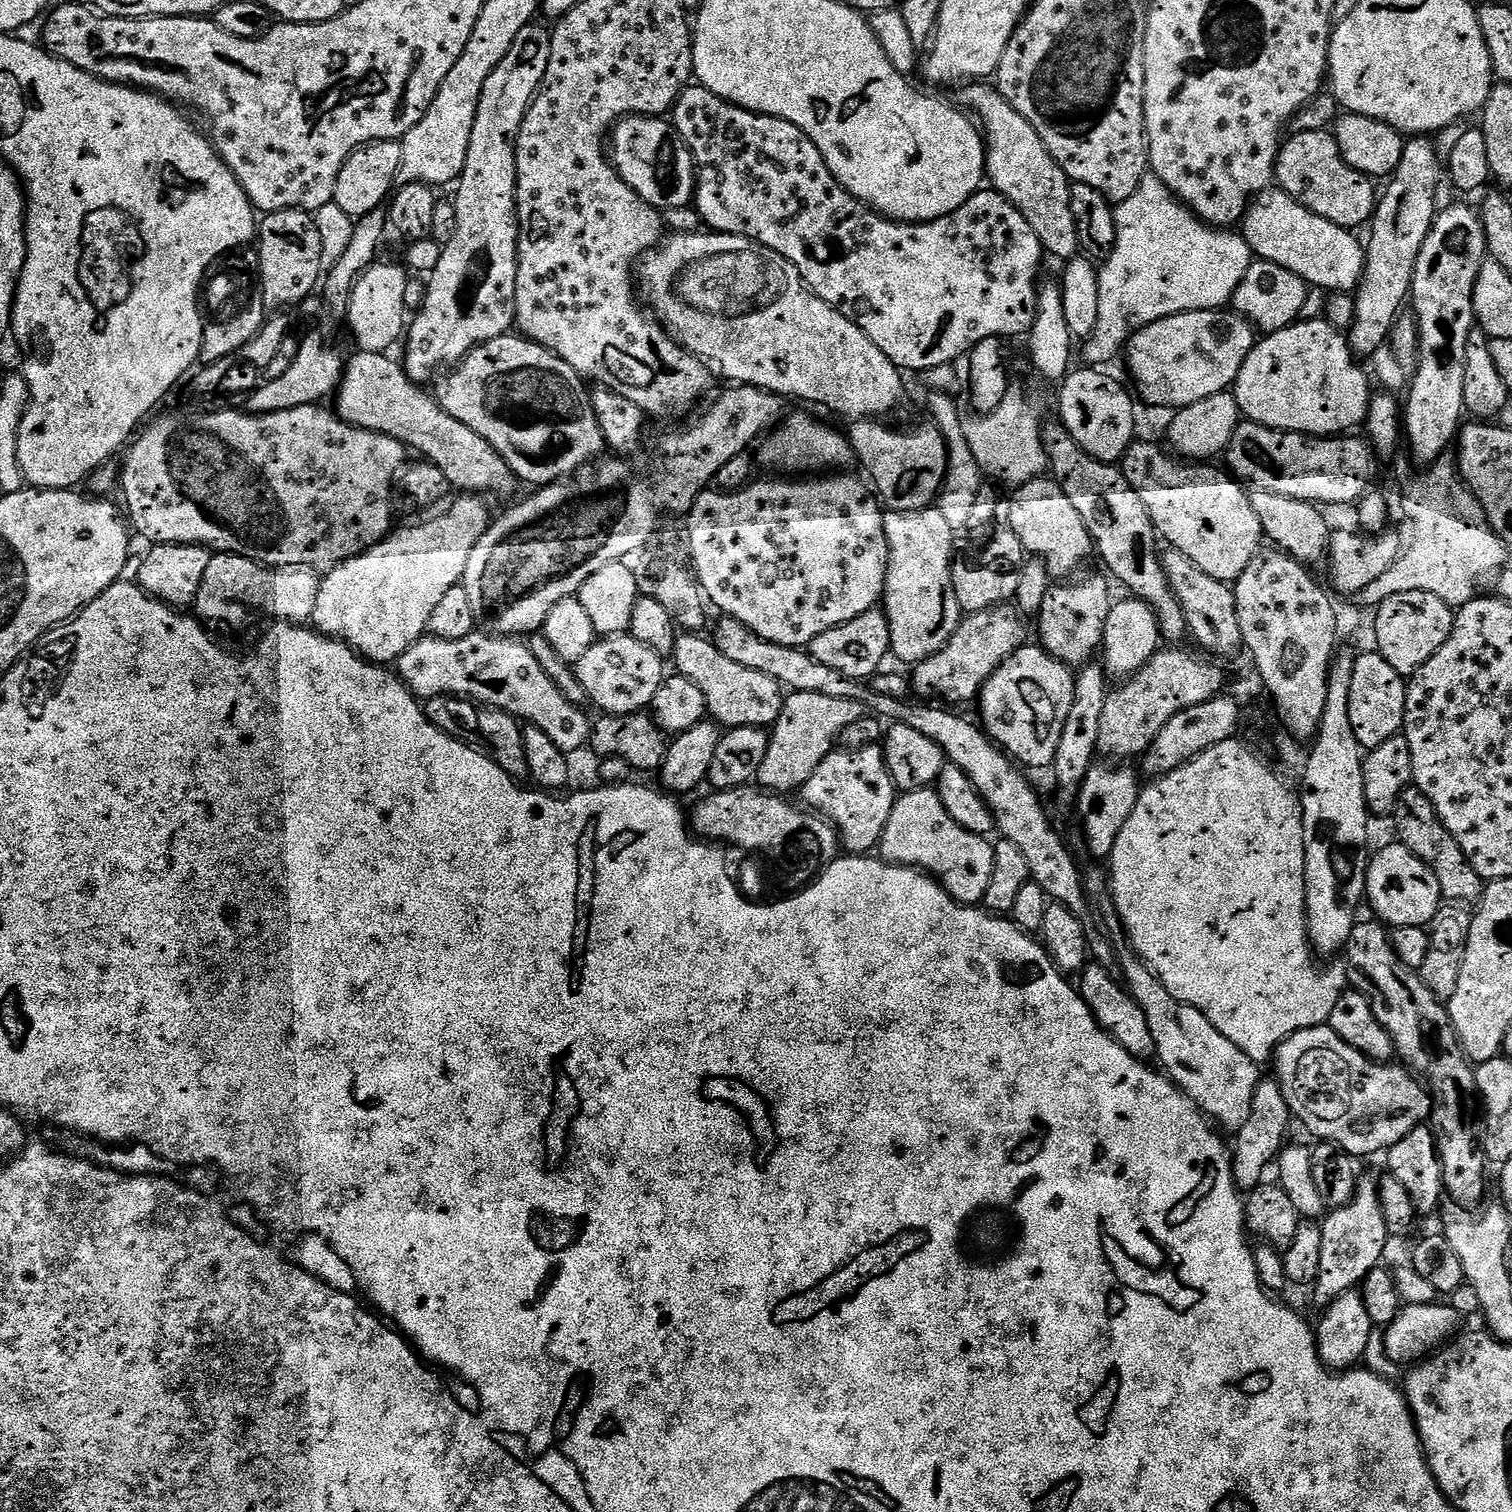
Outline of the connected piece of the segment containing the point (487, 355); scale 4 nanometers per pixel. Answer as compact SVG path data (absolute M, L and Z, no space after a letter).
M519 334L499 336L491 340L488 344L476 345L470 355L465 356L459 365L453 367L447 374L441 375L435 381L435 384L434 395L437 404L440 405L440 409L446 414L450 414L450 418L458 418L458 422L462 422L462 426L470 426L470 430L474 430L474 434L486 438L486 442L490 442L490 446L494 446L496 453L508 464L509 470L516 477L517 481L524 483L525 480L526 483L532 484L531 486L555 484L579 472L585 464L593 463L603 453L600 451L605 451L606 441L602 430L598 426L598 418L592 409L589 393L587 391L584 393L584 387L586 387L585 381L577 376L566 362L562 362L562 358L558 358L553 352L542 347L541 344L536 344L533 340Z

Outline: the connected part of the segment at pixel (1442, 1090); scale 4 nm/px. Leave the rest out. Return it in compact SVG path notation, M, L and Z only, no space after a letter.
M1357 922L1352 927L1352 933L1346 945L1348 964L1346 963L1346 980L1355 991L1360 992L1370 1002L1370 1010L1374 1010L1374 1018L1382 1022L1391 1047L1396 1047L1399 1059L1417 1077L1426 1081L1430 1093L1430 1124L1436 1133L1436 1143L1440 1153L1440 1166L1444 1175L1444 1191L1447 1199L1464 1207L1464 1210L1474 1210L1484 1200L1484 1164L1486 1157L1478 1147L1478 1124L1472 1121L1472 1096L1474 1092L1474 1068L1467 1056L1460 1049L1456 1032L1452 1029L1452 1020L1448 1017L1448 1009L1426 986L1419 971L1408 968L1400 961L1398 954L1392 948L1392 937L1389 929L1383 923Z

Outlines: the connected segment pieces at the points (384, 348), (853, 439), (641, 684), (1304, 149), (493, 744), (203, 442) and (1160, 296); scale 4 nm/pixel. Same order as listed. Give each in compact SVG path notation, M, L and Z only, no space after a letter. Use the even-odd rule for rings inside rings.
M378 262L356 280L348 300L346 319L356 342L356 348L366 353L387 353L406 330L406 296L409 271L403 266Z
M865 418L855 421L851 425L852 429L847 429L846 435L852 444L855 459L858 464L860 460L861 466L868 471L867 479L887 511L917 512L937 503L944 476L947 474L947 444L934 423L925 423L918 425L913 432L899 432L896 428L887 428L879 419Z
M630 634L609 636L597 639L595 644L582 654L582 658L575 661L574 669L578 682L585 688L589 701L595 703L601 709L601 713L610 716L625 716L631 712L645 711L651 705L654 694L658 694L658 686L662 686L666 675L666 669L662 661L661 653L655 652L651 646L642 640L635 640Z
M1331 131L1292 132L1281 143L1276 159L1276 179L1279 191L1294 198L1306 210L1349 230L1369 223L1378 203L1378 188L1371 179L1354 170L1342 158L1338 142Z
M439 696L433 700L423 701L422 707L426 718L434 726L438 726L448 736L454 736L457 740L467 741L468 737L468 716L476 716L472 728L476 736L481 740L483 751L491 756L492 761L502 770L506 770L512 777L521 778L529 775L526 766L526 748L524 746L524 728L521 721L516 717L499 712L497 708L490 708L459 696Z
M307 404L298 406L294 410L259 414L253 414L247 410L200 412L194 413L193 416L157 415L131 441L130 447L123 453L124 468L122 464L118 472L118 488L119 491L124 491L123 507L126 509L127 519L135 535L137 532L138 535L145 536L149 540L147 542L149 545L200 544L203 548L216 552L233 552L239 556L245 556L270 568L311 568L317 573L324 574L329 568L336 568L344 560L360 556L367 548L381 544L393 531L394 481L406 464L404 460L406 449L402 442L370 430L352 428L345 420L341 420L335 411L328 409L327 412L320 404Z
M1151 174L1144 176L1142 182L1138 186L1138 190L1134 190L1134 194L1130 194L1130 198L1126 198L1126 202L1115 205L1116 213L1116 245L1114 250L1108 255L1108 259L1099 265L1100 285L1098 286L1098 322L1094 328L1092 335L1083 341L1084 356L1089 365L1092 366L1108 366L1116 355L1121 355L1122 349L1127 345L1129 336L1138 328L1144 328L1150 322L1158 322L1167 316L1173 316L1179 312L1197 312L1198 310L1220 310L1231 301L1232 295L1238 290L1238 286L1242 282L1242 278L1246 278L1246 274L1250 270L1250 266L1254 263L1254 253L1252 247L1243 238L1243 235L1237 234L1232 230L1221 230L1214 228L1210 224L1204 223L1199 216L1194 215L1178 196L1175 196L1166 185L1162 183L1157 176Z

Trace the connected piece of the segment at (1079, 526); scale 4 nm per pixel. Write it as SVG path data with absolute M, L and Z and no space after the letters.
M1051 478L1031 480L1013 492L1016 493L1008 500L1007 531L1022 542L1025 553L1039 557L1053 581L1067 581L1071 577L1068 575L1094 552L1092 536L1086 530L1086 522L1082 522L1082 514L1074 510L1060 483Z

